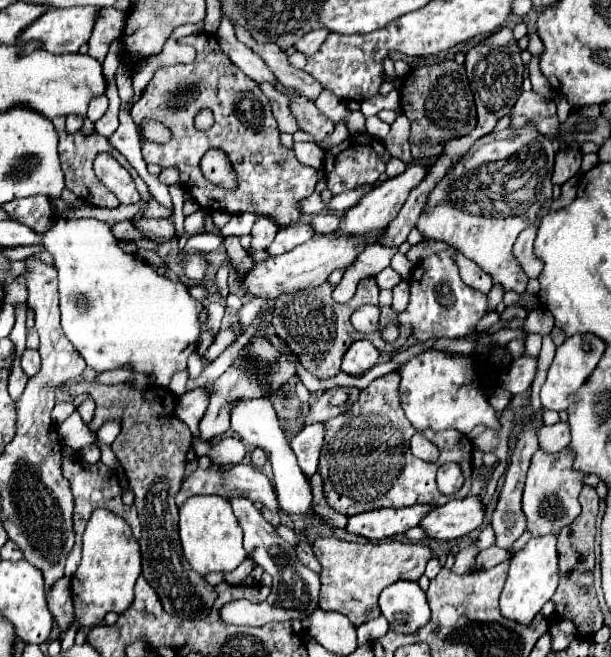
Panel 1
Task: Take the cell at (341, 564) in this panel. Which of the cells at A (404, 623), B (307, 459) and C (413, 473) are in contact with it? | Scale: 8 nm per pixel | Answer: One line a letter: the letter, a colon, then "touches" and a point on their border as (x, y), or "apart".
A: touches (389, 585)
B: apart
C: apart

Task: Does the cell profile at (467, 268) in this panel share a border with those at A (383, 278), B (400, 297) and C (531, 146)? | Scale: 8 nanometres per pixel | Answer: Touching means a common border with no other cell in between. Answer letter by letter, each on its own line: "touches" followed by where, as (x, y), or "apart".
A: apart
B: apart
C: touches (476, 265)

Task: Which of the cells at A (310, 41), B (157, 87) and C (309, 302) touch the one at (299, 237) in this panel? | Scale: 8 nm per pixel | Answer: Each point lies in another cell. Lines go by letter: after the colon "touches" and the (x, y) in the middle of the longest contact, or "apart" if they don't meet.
A: apart
B: touches (291, 225)
C: apart

